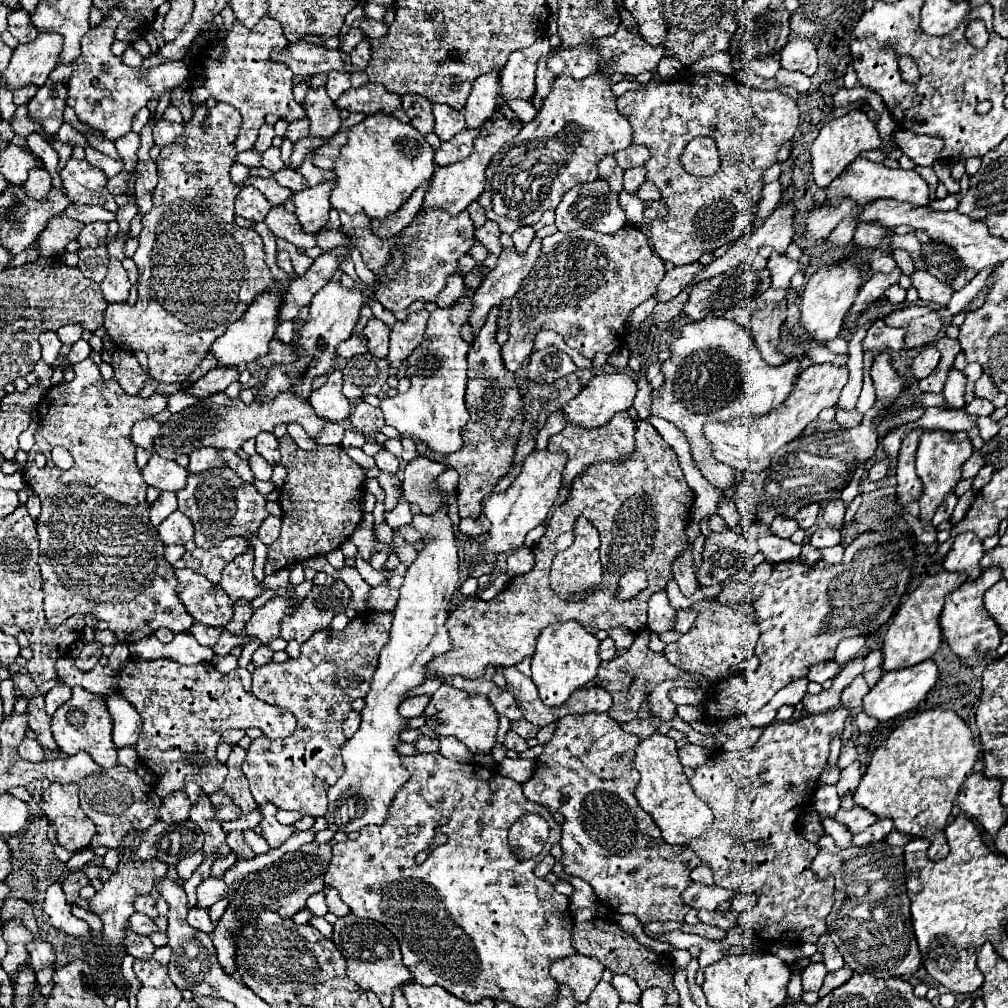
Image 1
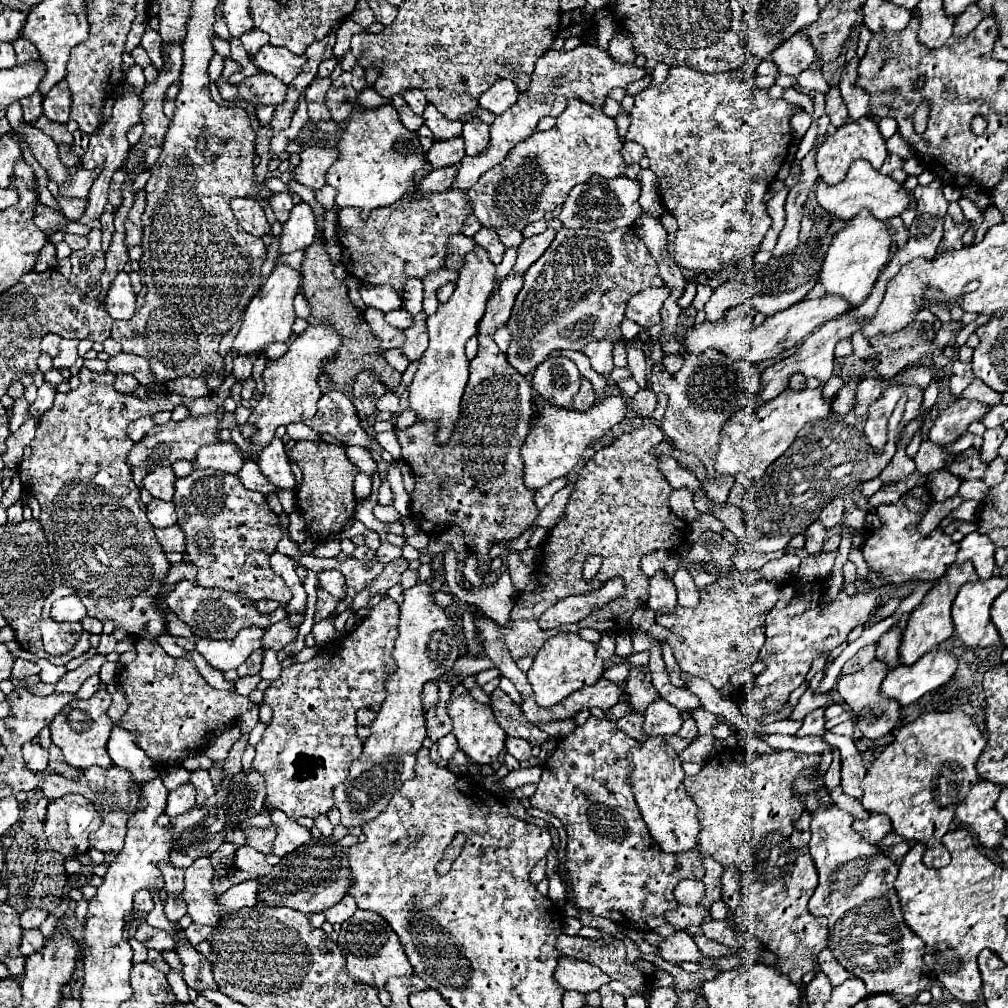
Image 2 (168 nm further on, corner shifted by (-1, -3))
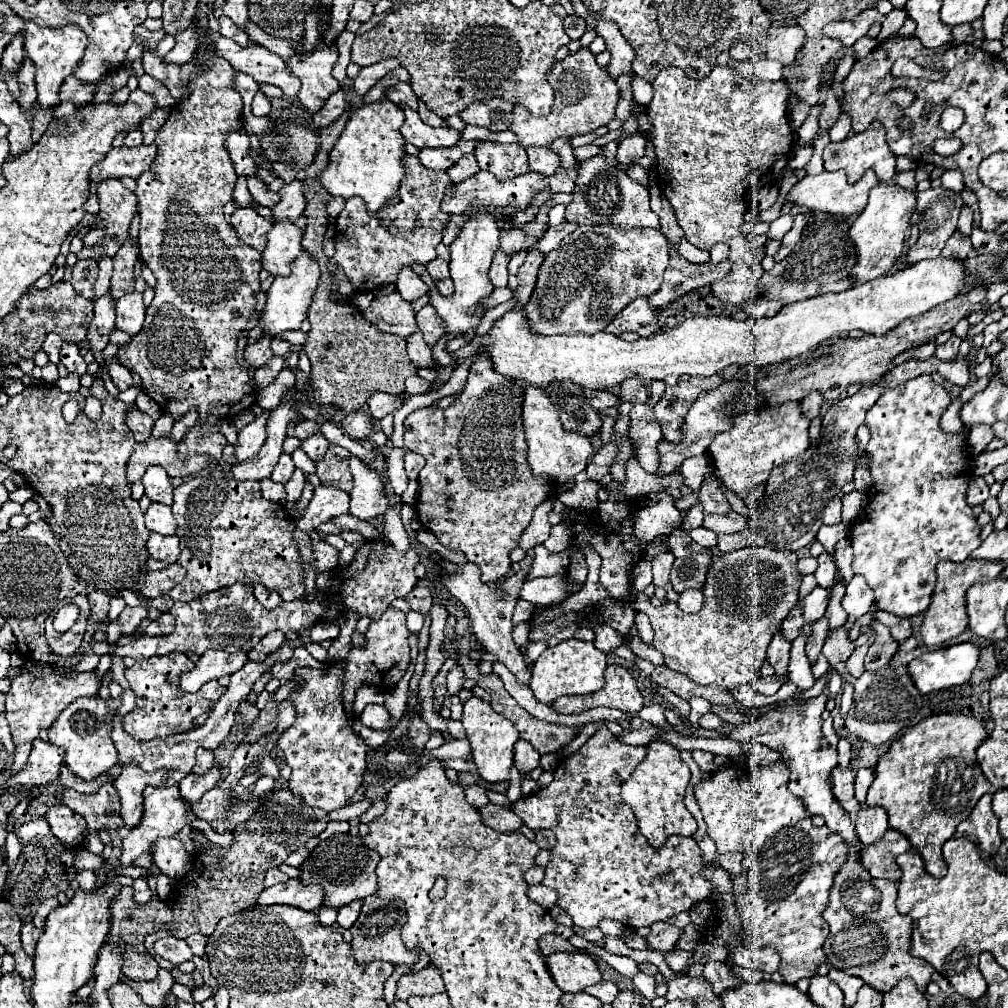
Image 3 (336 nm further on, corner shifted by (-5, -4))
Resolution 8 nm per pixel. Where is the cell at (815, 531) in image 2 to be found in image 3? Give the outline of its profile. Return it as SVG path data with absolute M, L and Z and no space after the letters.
M822 553L818 557L818 569L814 573L818 585L824 589L830 589L834 585L834 573L836 573L836 565L834 565L832 557L828 553Z

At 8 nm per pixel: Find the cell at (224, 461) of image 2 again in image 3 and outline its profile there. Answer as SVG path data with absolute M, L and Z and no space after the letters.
M264 411L262 415L258 415L250 425L246 425L240 433L238 433L238 447L236 447L236 457L238 461L246 461L246 459L252 459L264 439L266 439L266 419L270 417L270 411Z

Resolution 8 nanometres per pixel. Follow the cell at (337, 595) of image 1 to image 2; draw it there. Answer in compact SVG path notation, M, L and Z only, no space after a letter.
M284 618L278 624L272 624L270 628L266 628L262 646L272 648L272 650L282 650L284 646L296 642L296 638L298 638L298 626L294 626L290 618Z

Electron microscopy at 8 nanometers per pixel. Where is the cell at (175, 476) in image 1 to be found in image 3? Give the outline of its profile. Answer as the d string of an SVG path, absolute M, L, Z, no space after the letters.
M148 467L142 477L142 485L150 501L172 505L172 483L162 467Z

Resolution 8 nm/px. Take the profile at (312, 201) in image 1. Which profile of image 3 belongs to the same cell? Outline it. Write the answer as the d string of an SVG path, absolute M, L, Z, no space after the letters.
M290 221L274 223L268 233L266 249L262 251L262 267L274 277L290 275L290 265L302 251L302 229Z

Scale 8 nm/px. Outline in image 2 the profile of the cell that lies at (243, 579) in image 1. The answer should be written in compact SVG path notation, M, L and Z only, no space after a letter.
M194 470L186 478L176 480L176 494L174 500L178 524L186 532L186 554L190 562L198 568L198 580L196 584L204 588L220 588L226 592L240 592L246 594L248 600L254 604L258 600L276 600L280 606L284 606L292 594L284 580L272 572L268 556L276 550L278 540L282 538L278 516L268 508L264 494L246 490L238 476L218 472L218 470Z

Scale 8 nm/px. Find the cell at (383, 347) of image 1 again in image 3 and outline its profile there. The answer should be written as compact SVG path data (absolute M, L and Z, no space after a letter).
M400 293L376 297L372 305L362 311L362 317L376 325L380 331L400 337L408 337L418 329L414 315L416 311L412 309L412 303L404 301Z

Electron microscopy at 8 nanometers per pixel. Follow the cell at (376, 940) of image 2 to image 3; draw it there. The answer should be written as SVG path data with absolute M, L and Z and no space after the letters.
M370 895L364 899L362 911L356 919L356 923L352 925L350 933L352 933L352 947L354 947L354 957L360 965L366 965L370 961L388 961L392 965L414 965L418 963L418 955L414 951L408 951L400 939L400 929L406 923L406 905L402 903L402 899L382 899L378 895Z

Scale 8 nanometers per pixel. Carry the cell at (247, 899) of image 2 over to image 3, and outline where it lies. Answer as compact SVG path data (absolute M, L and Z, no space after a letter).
M288 879L286 883L268 887L260 893L258 905L292 905L298 909L314 911L322 907L324 891L318 885L304 885L300 879Z

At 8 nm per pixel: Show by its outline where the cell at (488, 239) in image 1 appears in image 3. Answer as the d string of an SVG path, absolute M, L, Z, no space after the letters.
M498 251L498 255L492 261L492 267L490 267L490 283L494 287L506 287L508 285L506 265L508 265L508 257L502 251Z

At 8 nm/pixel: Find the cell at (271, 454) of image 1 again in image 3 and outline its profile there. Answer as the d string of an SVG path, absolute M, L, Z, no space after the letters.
M282 453L280 455L278 465L276 465L276 469L274 469L274 473L272 473L272 481L274 483L288 483L290 481L290 477L292 477L292 473L294 473L294 461L292 461L292 457L288 455L288 453Z

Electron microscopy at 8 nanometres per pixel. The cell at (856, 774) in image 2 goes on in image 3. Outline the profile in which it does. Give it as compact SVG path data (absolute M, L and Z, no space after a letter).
M860 769L856 773L856 783L854 783L854 789L856 789L856 799L860 805L864 805L866 801L866 793L868 793L868 787L872 785L874 781L874 771L872 769Z

